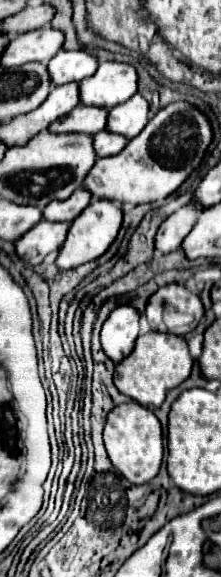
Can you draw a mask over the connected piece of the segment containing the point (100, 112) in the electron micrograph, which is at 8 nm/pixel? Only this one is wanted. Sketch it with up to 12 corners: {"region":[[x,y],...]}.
{"region":[[78,104],[50,124],[52,132],[98,134],[108,110]]}

